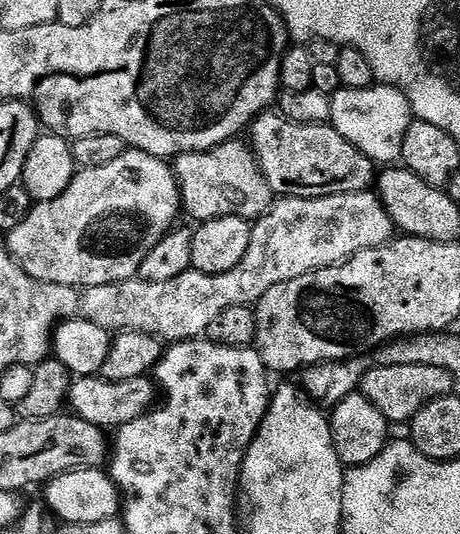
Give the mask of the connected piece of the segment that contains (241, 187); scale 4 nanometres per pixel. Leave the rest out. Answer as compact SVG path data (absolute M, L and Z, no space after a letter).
M235 139L218 145L215 149L207 149L204 153L183 153L173 162L174 176L178 178L178 188L182 195L185 212L195 217L195 222L211 221L217 217L245 217L257 219L265 217L276 201L276 194L270 189L269 182L262 172L258 157L253 148L245 140Z

